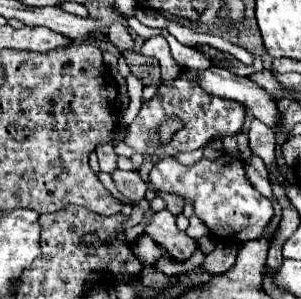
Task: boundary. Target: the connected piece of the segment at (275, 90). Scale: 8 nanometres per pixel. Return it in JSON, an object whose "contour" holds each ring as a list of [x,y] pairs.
{"contour":[[[272,71],[254,73],[250,79],[252,79],[256,85],[260,85],[264,91],[268,91],[272,97],[276,97],[276,99],[284,97],[284,89],[282,89],[282,85],[272,77]]]}

